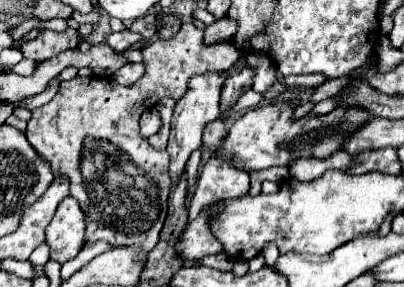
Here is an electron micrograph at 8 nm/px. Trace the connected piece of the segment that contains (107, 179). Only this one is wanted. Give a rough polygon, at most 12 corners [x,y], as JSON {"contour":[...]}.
{"contour":[[195,25],[141,49],[131,87],[61,81],[33,149],[67,175],[87,241],[149,253],[169,155],[139,117],[239,59]]}

